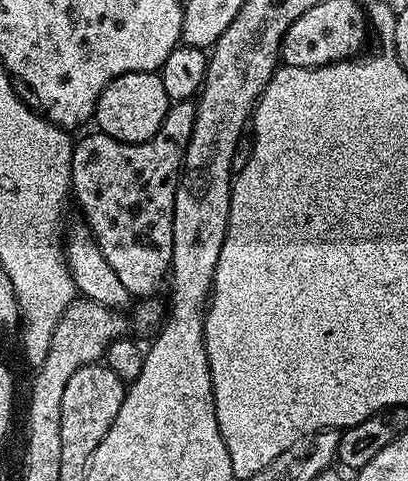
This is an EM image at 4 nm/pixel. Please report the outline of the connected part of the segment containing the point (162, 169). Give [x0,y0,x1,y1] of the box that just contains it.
[71,101,195,297]

